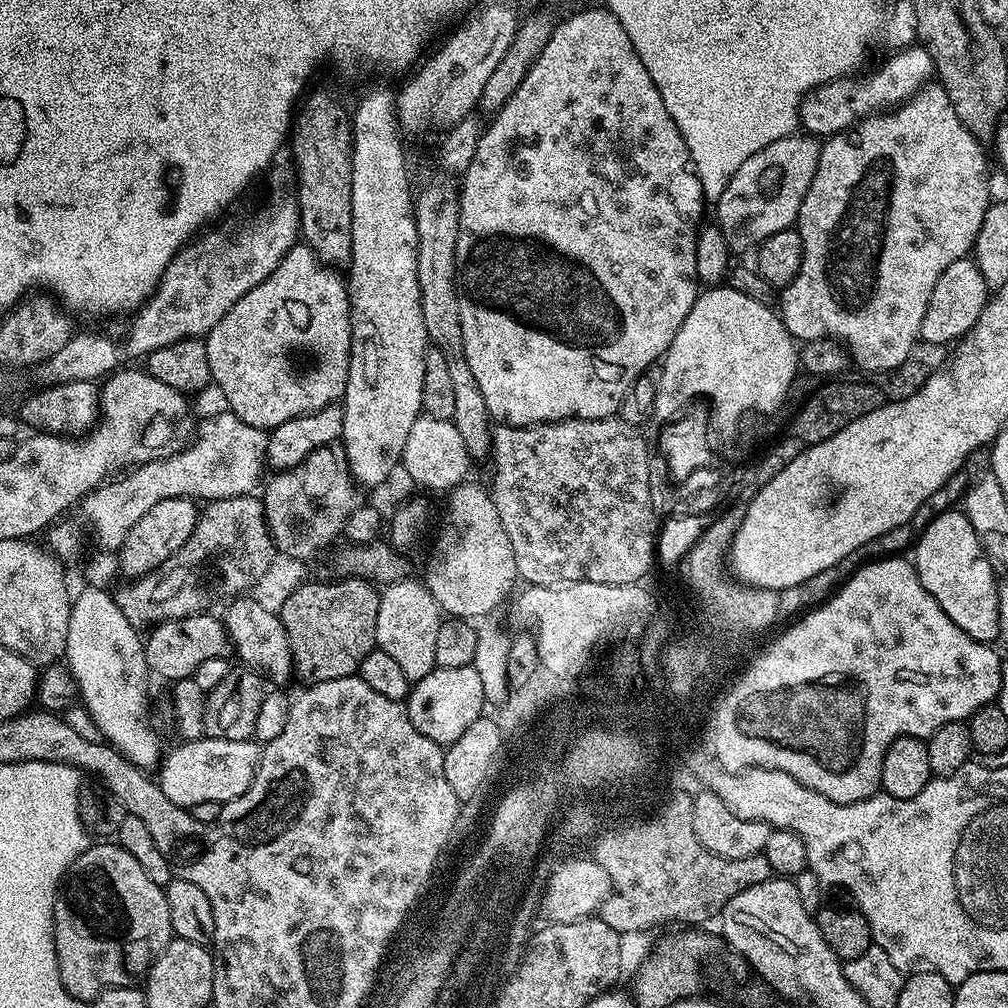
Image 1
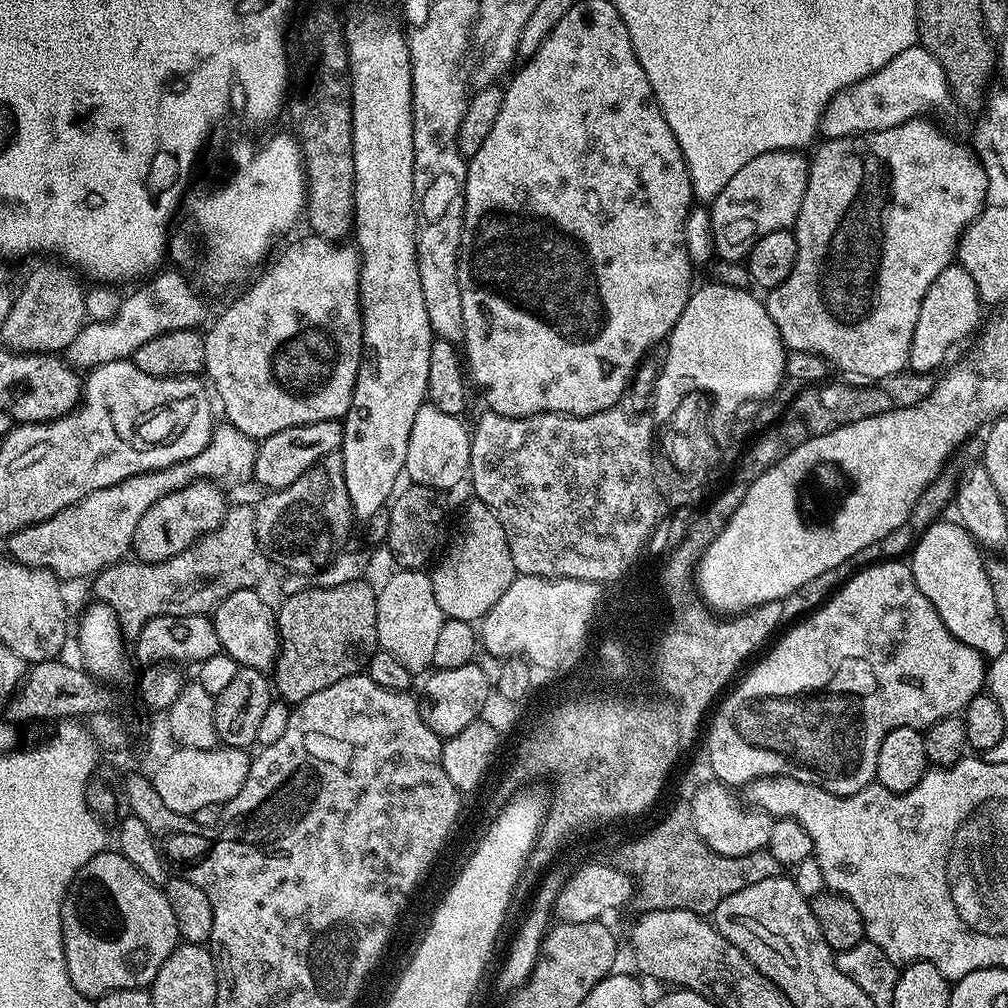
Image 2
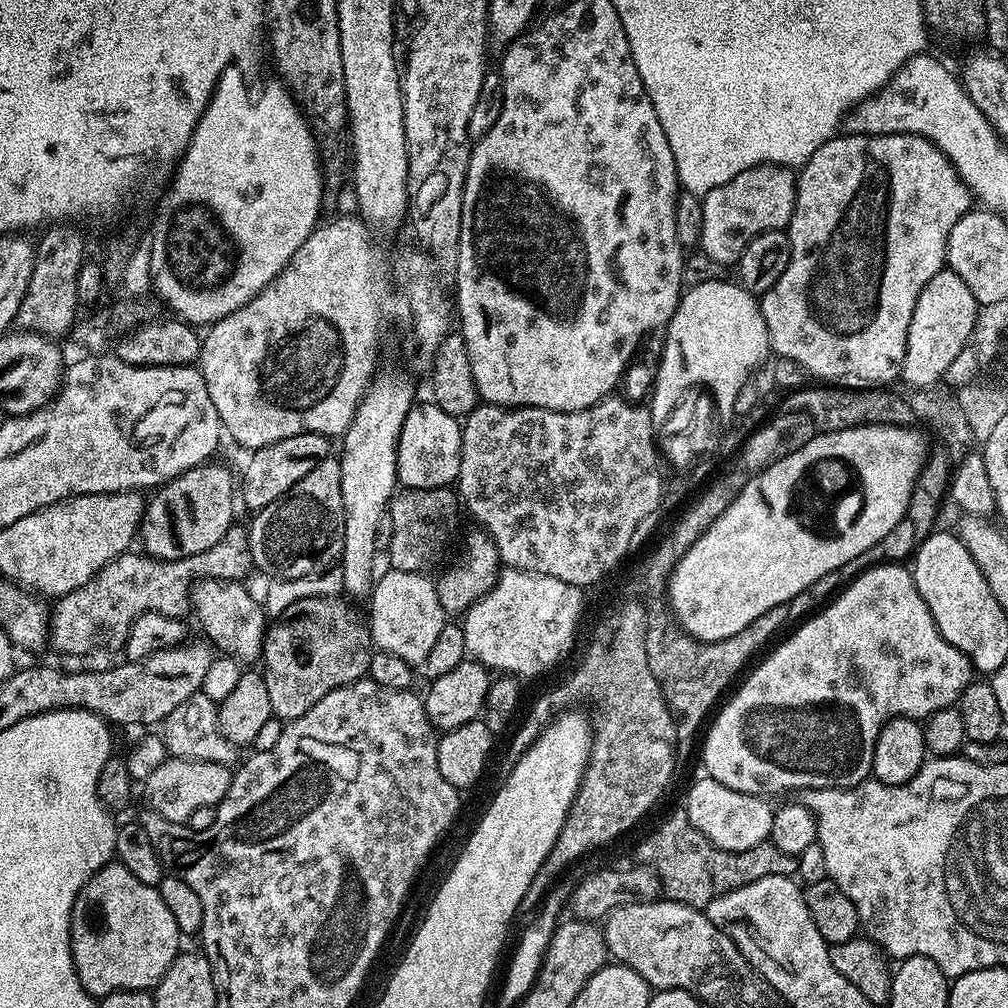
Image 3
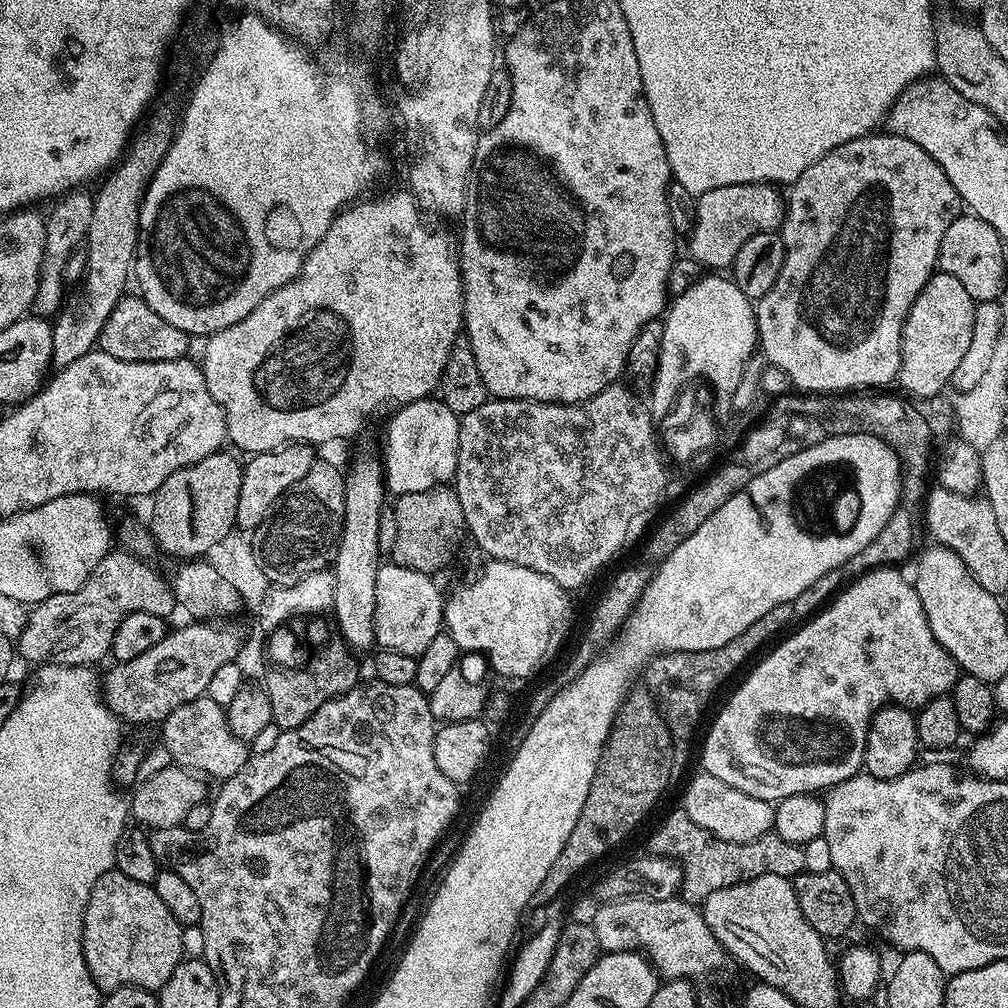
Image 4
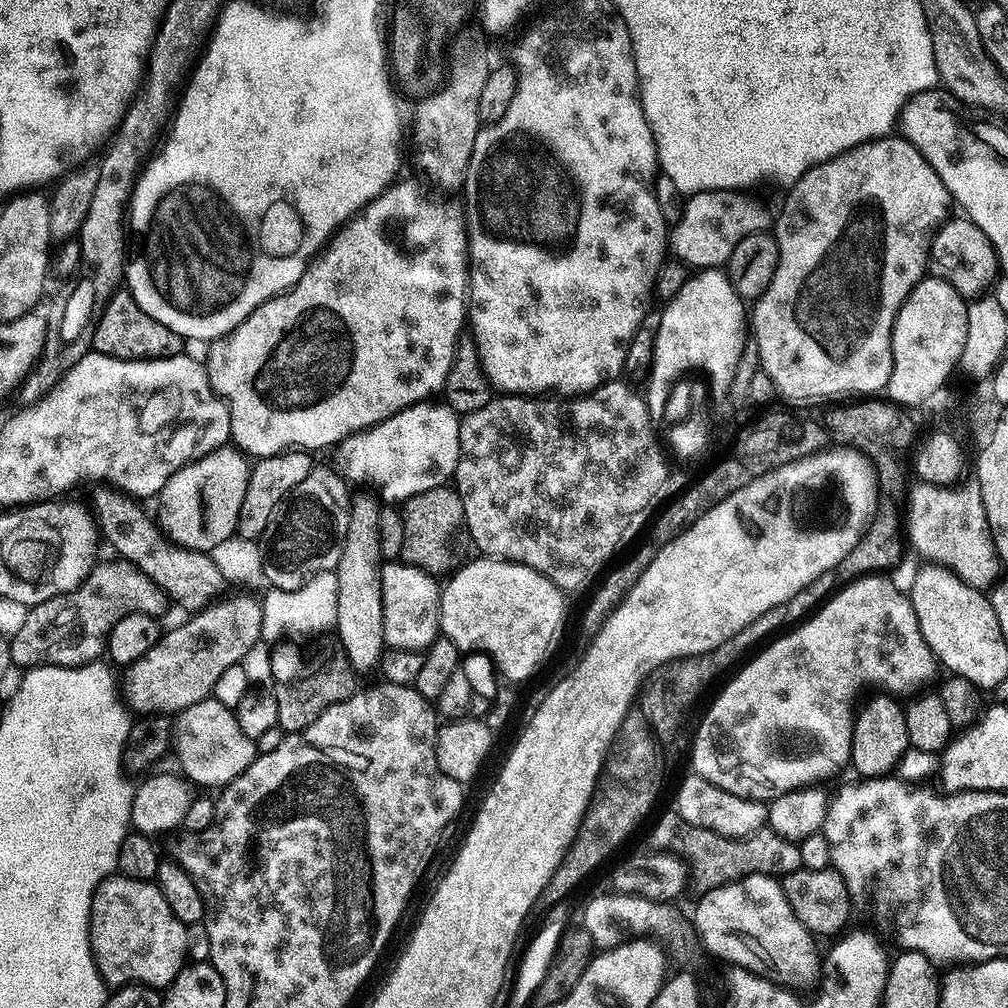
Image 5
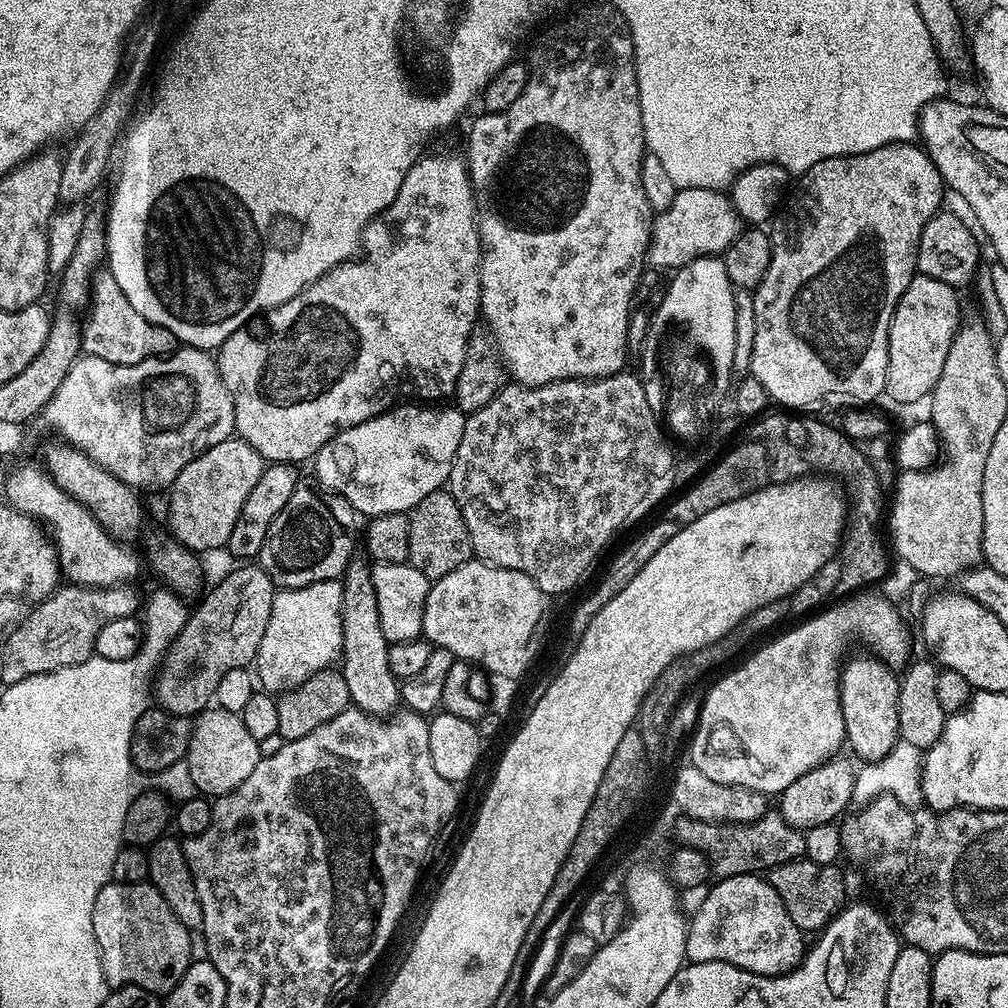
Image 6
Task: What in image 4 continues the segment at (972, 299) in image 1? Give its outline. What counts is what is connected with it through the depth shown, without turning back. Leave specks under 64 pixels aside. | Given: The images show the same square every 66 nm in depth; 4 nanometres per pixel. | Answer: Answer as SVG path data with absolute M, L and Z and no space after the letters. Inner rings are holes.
M937 271L928 279L918 298L914 298L900 334L898 384L909 392L909 397L936 396L949 387L951 375L970 346L977 313L977 301L966 294L958 278Z

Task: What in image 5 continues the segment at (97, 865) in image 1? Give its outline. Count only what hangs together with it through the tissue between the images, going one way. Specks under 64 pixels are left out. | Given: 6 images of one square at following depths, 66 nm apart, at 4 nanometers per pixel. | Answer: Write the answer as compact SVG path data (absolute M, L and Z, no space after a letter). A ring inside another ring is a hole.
M113 874L96 888L88 933L92 957L109 986L133 983L167 989L189 959L188 932L186 925L174 918L174 910L153 881Z

